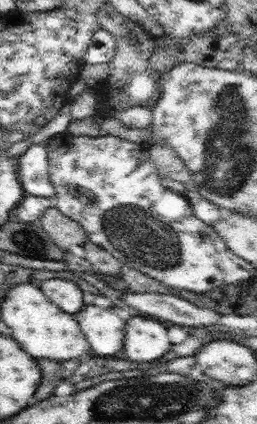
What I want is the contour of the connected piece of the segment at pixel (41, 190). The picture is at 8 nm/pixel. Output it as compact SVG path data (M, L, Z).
M47 142L32 144L17 157L17 173L26 194L54 200L55 187L50 182Z

